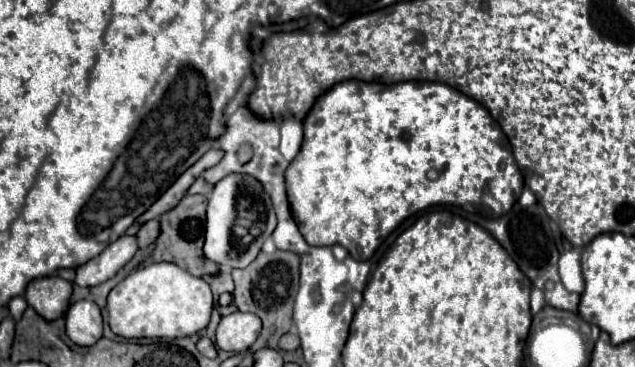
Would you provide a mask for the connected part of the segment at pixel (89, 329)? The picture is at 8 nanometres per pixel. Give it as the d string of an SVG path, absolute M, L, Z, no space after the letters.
M77 301L69 305L65 319L67 319L67 337L75 345L93 345L103 335L101 311L93 301Z

